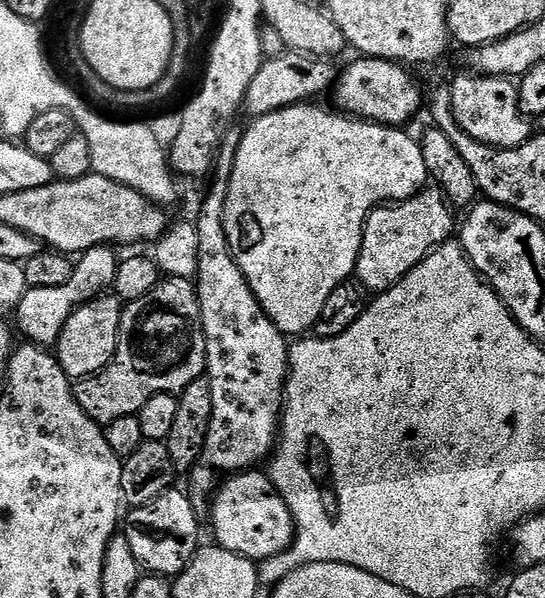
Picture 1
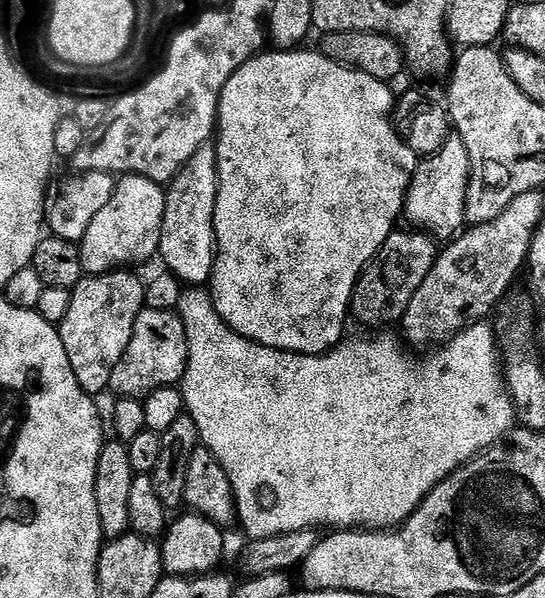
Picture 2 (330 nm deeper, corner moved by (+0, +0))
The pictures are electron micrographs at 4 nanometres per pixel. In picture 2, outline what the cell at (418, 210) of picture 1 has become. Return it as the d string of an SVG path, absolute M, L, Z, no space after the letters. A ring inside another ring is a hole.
M449 134L442 150L433 156L423 157L417 163L408 195L404 198L403 215L408 216L409 225L431 234L433 237L452 238L465 227L466 190L470 182L470 154L466 154L466 142L455 134Z

